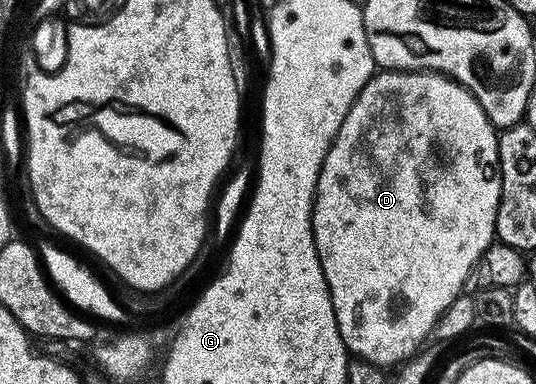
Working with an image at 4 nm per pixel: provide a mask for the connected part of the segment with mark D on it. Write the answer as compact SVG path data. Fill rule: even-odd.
M378 70L362 87L324 158L316 182L314 209L311 214L314 249L318 251L318 261L326 285L330 287L340 338L346 343L347 353L365 360L367 364L401 365L427 343L426 335L429 337L433 333L434 326L444 314L444 310L452 306L456 297L463 295L479 255L496 240L495 224L501 196L501 171L498 169L499 133L499 129L495 128L474 95L463 84L457 84L443 72Z

